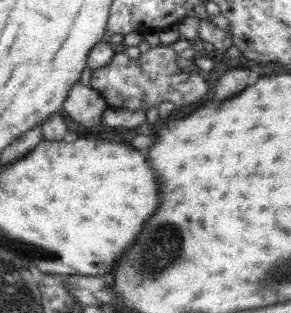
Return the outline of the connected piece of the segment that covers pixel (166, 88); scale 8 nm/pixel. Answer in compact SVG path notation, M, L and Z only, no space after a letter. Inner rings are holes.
M171 45L152 47L138 61L132 60L125 49L119 48L110 64L92 71L90 83L92 88L103 94L110 107L130 111L148 111L150 107L158 107L164 101L172 102L174 109L180 109L200 101L208 93L208 81L204 81L202 75L180 70Z

